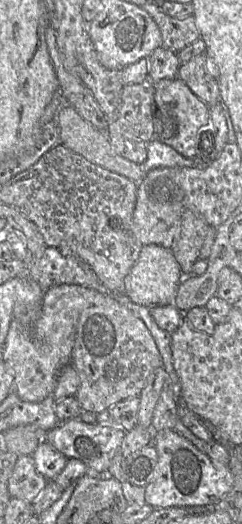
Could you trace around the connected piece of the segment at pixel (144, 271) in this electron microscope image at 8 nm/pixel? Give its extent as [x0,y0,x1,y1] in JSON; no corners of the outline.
[124,244,184,306]

